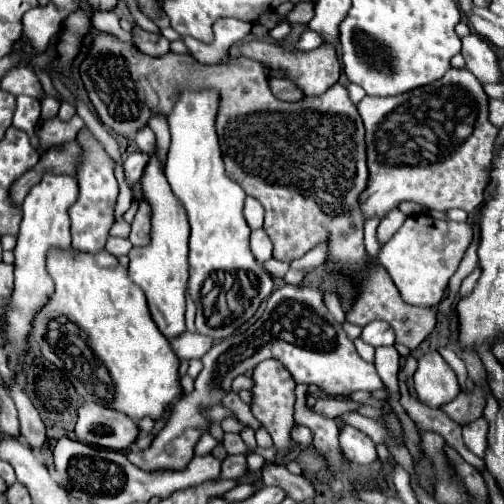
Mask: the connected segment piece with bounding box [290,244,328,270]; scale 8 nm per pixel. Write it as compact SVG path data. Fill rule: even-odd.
M319 244L302 258L292 261L290 268L295 270L312 270L326 261L327 253L328 245Z

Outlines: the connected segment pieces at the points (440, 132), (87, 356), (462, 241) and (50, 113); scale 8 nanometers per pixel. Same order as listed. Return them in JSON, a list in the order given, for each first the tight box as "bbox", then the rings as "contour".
[{"bbox":[356,68,498,218],"contour":[[[450,68],[438,82],[430,84],[430,86],[422,86],[422,88],[416,88],[416,90],[410,90],[408,94],[398,94],[394,98],[376,98],[376,96],[364,96],[358,104],[356,104],[362,120],[364,120],[364,126],[366,126],[366,146],[368,146],[368,170],[370,170],[370,178],[368,178],[368,188],[360,194],[360,206],[362,206],[362,212],[366,218],[370,216],[378,216],[382,218],[388,210],[396,208],[402,200],[412,200],[412,202],[418,202],[426,208],[432,208],[432,210],[450,210],[450,208],[460,208],[468,214],[472,214],[482,202],[484,202],[484,188],[490,180],[490,172],[492,172],[492,160],[494,160],[494,142],[496,142],[496,136],[498,136],[498,128],[490,124],[488,120],[488,96],[482,88],[482,84],[468,72],[468,70],[454,70]]]},{"bbox":[32,248,182,420],"contour":[[[52,248],[46,258],[48,274],[56,288],[48,302],[36,312],[32,336],[38,342],[42,356],[66,372],[76,392],[84,400],[98,402],[106,408],[120,410],[134,420],[152,416],[158,420],[164,408],[182,394],[178,382],[178,358],[168,340],[156,328],[144,292],[128,278],[128,270],[106,250],[76,252],[74,248]]]},{"bbox":[378,214,472,306],"contour":[[[428,214],[408,216],[402,228],[382,246],[378,262],[388,270],[390,278],[398,286],[402,300],[412,306],[436,306],[444,298],[448,280],[458,270],[458,264],[472,240],[472,228],[468,222],[442,222]]]},{"bbox":[42,98,60,118],"contour":[[[44,98],[42,100],[42,118],[54,118],[58,114],[58,108],[60,108],[60,102],[54,100],[54,98]]]}]

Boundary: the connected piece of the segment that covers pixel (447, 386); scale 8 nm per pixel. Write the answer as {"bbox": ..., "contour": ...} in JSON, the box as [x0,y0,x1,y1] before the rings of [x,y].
{"bbox":[414,350,460,408],"contour":[[[436,350],[426,352],[418,360],[418,370],[414,374],[414,388],[418,398],[432,408],[450,402],[460,392],[456,372]]]}

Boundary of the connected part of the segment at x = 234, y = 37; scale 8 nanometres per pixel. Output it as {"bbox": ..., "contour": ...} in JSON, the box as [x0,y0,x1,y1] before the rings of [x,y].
{"bbox":[162,18,252,64],"contour":[[[221,18],[217,20],[213,25],[214,42],[212,44],[202,44],[190,36],[180,36],[176,30],[172,28],[166,28],[162,30],[162,34],[168,38],[168,40],[182,40],[190,54],[202,62],[202,64],[214,64],[218,58],[226,56],[230,46],[238,40],[244,40],[248,34],[250,34],[250,28],[252,24],[248,22],[240,22],[240,20],[234,20],[234,18]]]}

